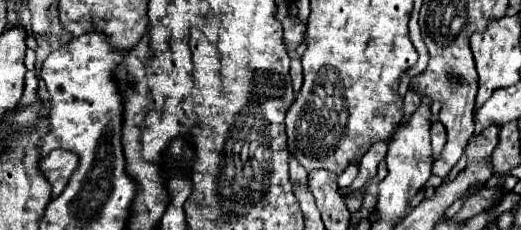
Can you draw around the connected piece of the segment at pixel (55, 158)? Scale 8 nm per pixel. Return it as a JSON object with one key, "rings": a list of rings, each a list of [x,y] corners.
{"rings":[[[57,148],[51,150],[45,158],[41,158],[39,168],[45,174],[47,180],[51,180],[51,188],[53,188],[53,198],[59,196],[63,192],[63,188],[67,186],[71,174],[75,172],[75,168],[79,166],[79,158],[77,154]]]}

